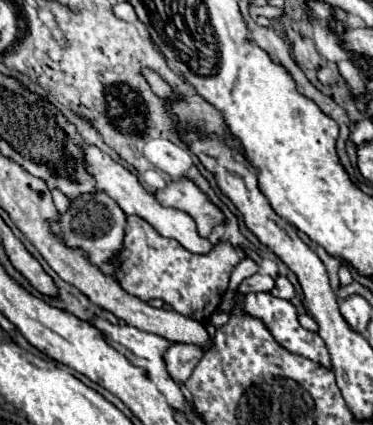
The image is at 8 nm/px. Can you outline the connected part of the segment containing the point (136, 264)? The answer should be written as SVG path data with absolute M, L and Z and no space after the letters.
M135 215L127 217L123 253L117 257L121 261L117 279L127 293L139 297L141 301L163 299L173 307L173 311L205 323L215 313L215 309L219 309L229 287L231 271L243 257L245 251L241 247L233 247L231 243L217 243L209 255L195 255L179 241L165 239L145 219Z

